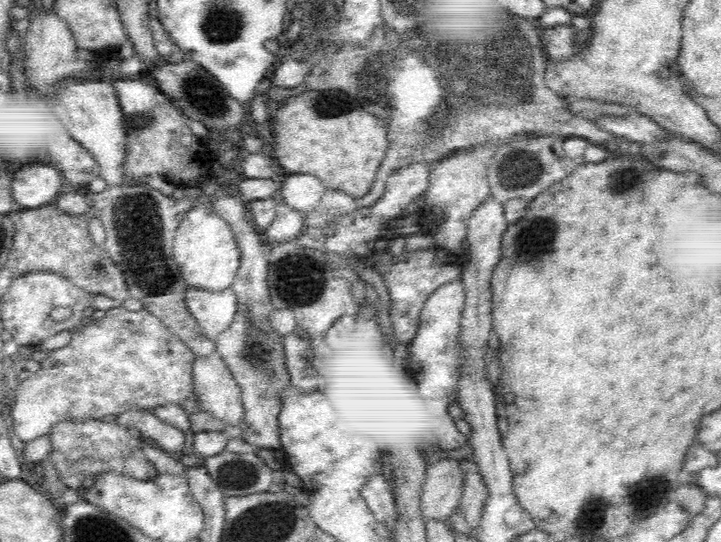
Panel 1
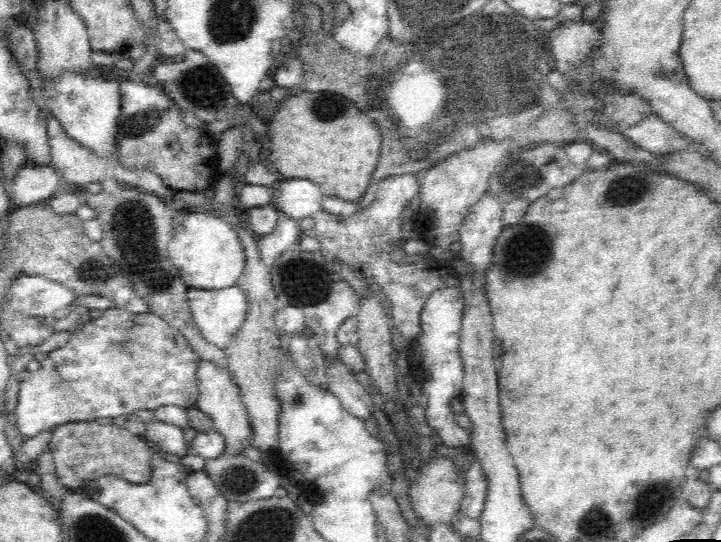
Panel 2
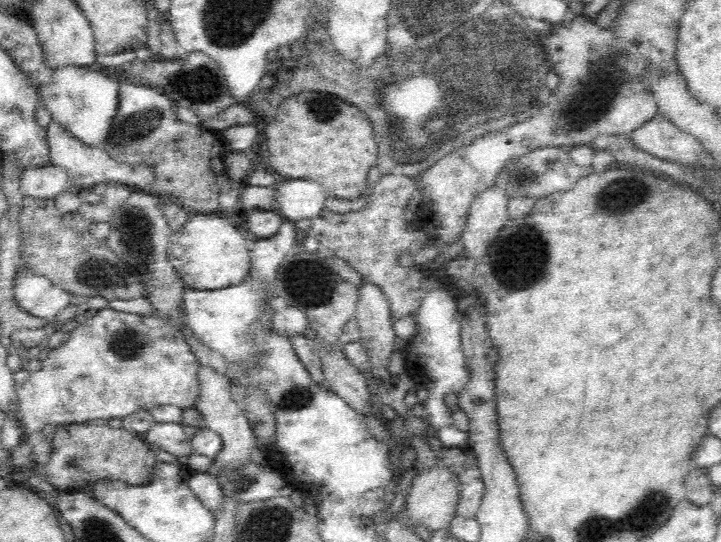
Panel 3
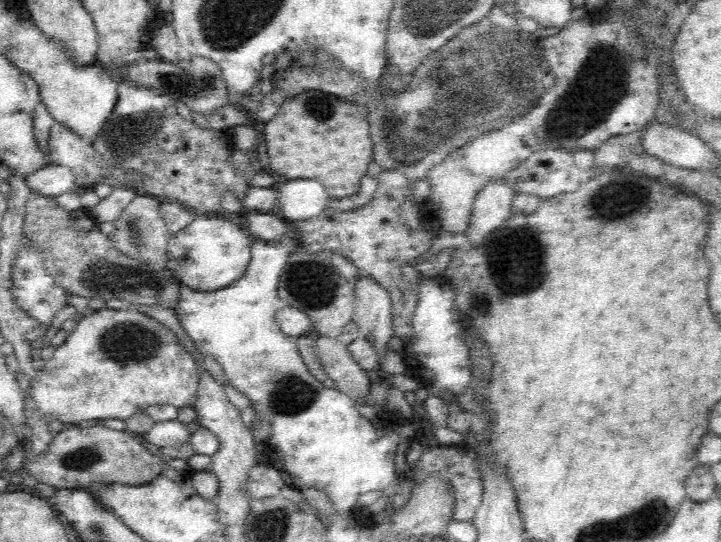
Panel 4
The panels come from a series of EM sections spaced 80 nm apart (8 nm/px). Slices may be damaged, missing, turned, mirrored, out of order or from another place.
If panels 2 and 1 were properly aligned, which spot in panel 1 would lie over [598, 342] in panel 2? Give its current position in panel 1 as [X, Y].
[595, 345]

